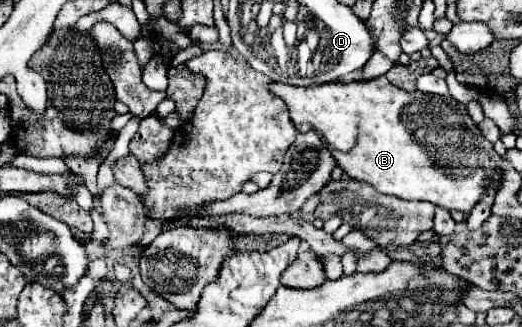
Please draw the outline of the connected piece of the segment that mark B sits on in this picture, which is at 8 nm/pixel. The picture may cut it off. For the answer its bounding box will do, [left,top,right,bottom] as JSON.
[270,77,502,215]

